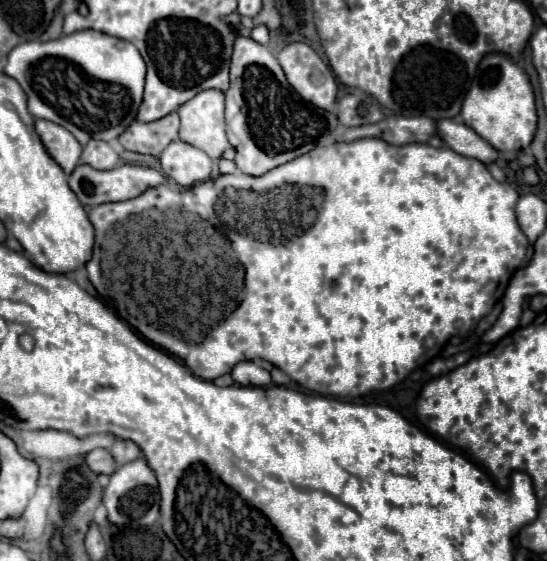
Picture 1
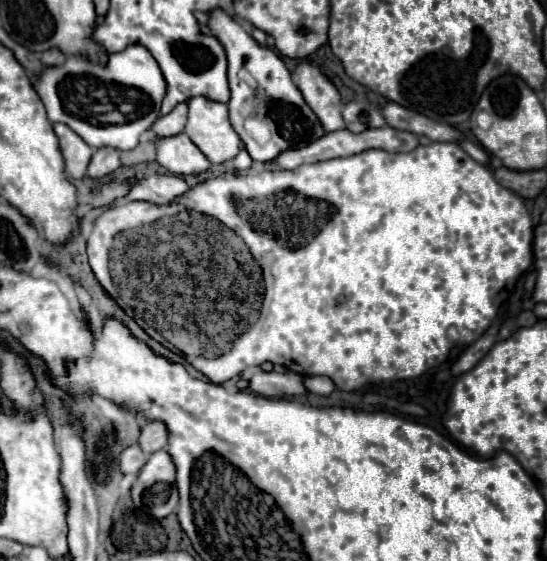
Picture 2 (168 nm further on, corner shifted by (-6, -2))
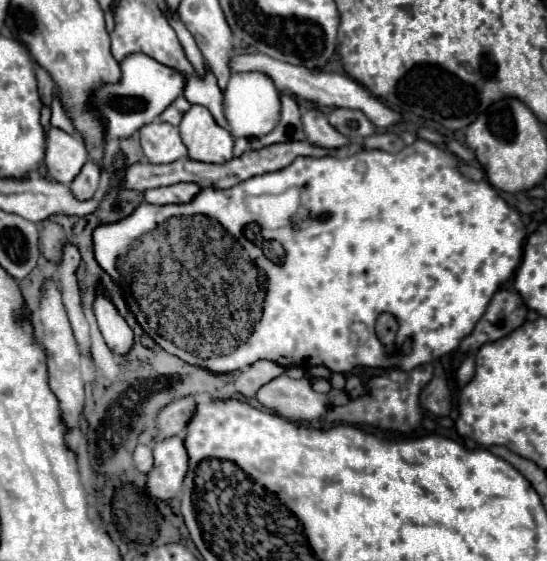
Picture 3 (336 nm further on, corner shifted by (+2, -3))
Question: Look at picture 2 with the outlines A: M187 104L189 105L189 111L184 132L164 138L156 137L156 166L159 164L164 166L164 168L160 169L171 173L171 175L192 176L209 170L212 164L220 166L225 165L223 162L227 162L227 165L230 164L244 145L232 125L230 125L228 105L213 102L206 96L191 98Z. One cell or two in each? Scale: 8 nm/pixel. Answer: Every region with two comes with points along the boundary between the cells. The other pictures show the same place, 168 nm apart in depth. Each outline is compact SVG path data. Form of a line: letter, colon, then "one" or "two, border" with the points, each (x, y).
A: two, border (184, 131), (198, 148), (211, 164)

